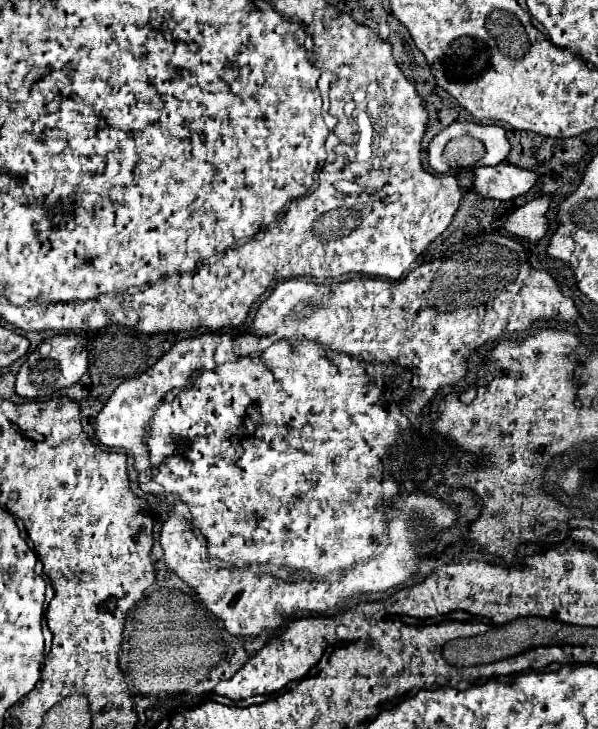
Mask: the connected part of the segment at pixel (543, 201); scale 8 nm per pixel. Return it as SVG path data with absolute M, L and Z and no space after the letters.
M546 196L532 200L524 206L520 206L518 210L514 210L506 224L504 230L518 240L528 240L528 242L536 242L546 234L546 210L548 210L550 200Z

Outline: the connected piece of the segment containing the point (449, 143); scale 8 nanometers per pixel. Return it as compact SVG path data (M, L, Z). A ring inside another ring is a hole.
M454 122L444 128L438 136L432 138L428 146L428 164L434 172L448 172L454 168L472 168L472 166L496 166L510 152L510 144L502 126L484 126L474 122Z

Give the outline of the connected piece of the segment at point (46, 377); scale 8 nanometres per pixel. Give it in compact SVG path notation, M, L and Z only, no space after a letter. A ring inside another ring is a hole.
M56 334L52 338L46 338L36 350L32 350L26 356L16 376L14 392L22 398L34 400L34 398L40 398L44 392L58 392L74 386L86 370L88 370L86 340L80 334Z

